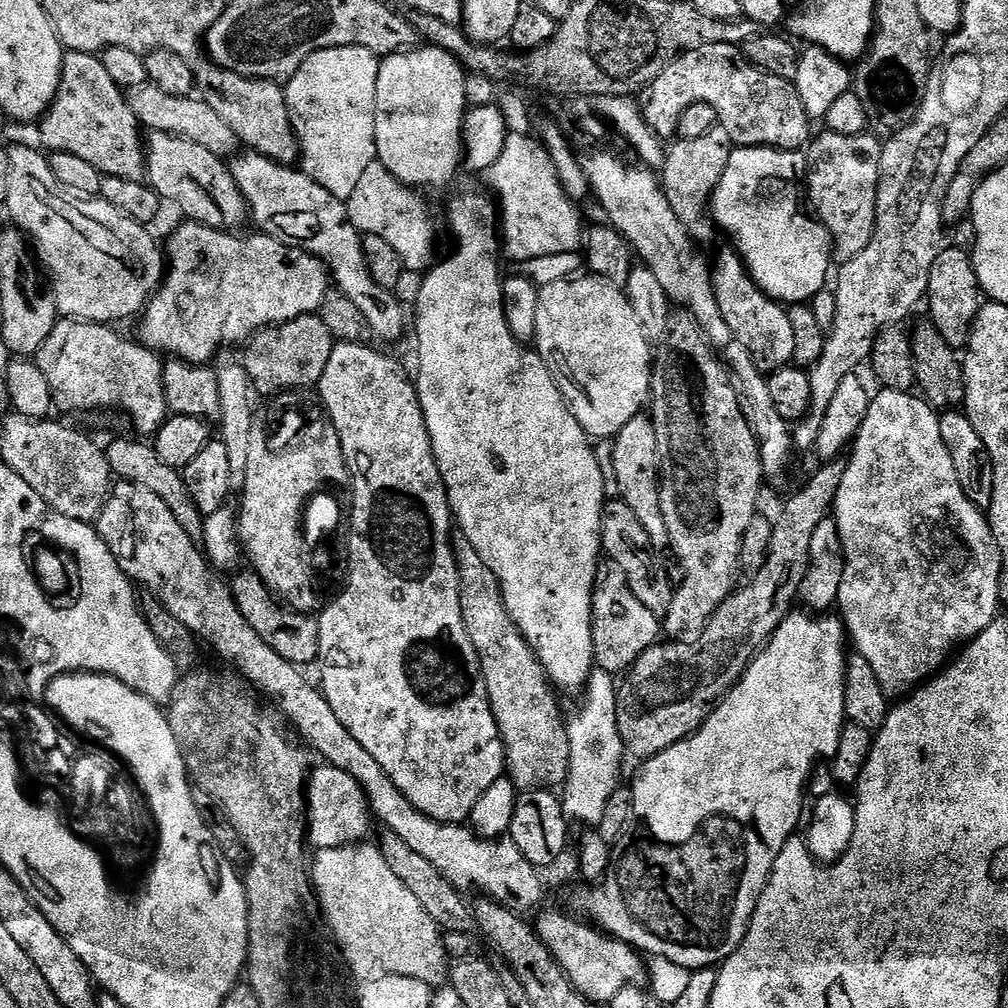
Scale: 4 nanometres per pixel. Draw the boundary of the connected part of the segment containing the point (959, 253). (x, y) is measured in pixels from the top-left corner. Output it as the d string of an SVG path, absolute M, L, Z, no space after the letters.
M945 246L940 249L938 262L930 270L930 282L926 297L926 309L930 315L930 322L946 338L952 348L964 350L968 347L968 339L972 334L972 323L978 318L978 310L982 303L982 293L974 256L964 248Z

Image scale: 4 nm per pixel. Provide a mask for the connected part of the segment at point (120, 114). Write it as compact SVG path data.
M65 51L58 94L38 127L39 143L49 153L65 152L83 158L100 171L101 177L145 179L146 140L140 119L134 114L125 89L119 88L114 78L110 78L99 55Z

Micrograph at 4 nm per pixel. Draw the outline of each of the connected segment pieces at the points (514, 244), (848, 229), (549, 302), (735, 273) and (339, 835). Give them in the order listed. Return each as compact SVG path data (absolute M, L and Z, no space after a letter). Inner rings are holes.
M509 132L502 155L486 174L486 180L492 187L491 195L498 201L503 255L516 262L577 252L583 243L584 222L578 216L571 197L564 193L552 156L534 137L532 134Z
M821 131L821 136L811 141L807 149L808 174L806 177L806 196L816 207L815 215L828 230L837 261L843 262L862 254L874 234L876 225L876 195L880 181L880 149L881 141L875 135L865 134L851 136L850 134L834 134Z
M584 274L540 288L538 334L534 348L546 362L552 377L560 385L565 402L589 437L615 438L630 418L645 411L652 395L654 359L653 345L648 344L651 344L650 337L644 333L642 322L638 322L638 314L634 314L634 306L630 306L628 293L621 285L612 284L601 276Z
M736 254L718 257L716 264L714 260L712 283L716 286L718 310L722 310L726 326L730 326L733 341L750 350L761 372L771 374L778 368L789 367L793 363L794 330L790 327L788 308L757 286L744 260Z
M324 762L320 766L313 767L306 780L306 836L311 847L313 844L316 850L341 848L344 844L363 841L374 825L374 817L362 786L334 765Z

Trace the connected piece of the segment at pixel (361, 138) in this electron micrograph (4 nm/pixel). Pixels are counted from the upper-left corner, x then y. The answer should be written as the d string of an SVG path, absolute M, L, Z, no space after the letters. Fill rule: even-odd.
M323 48L286 81L284 97L300 143L299 167L322 190L347 201L362 174L377 163L374 118L381 57L365 48Z

